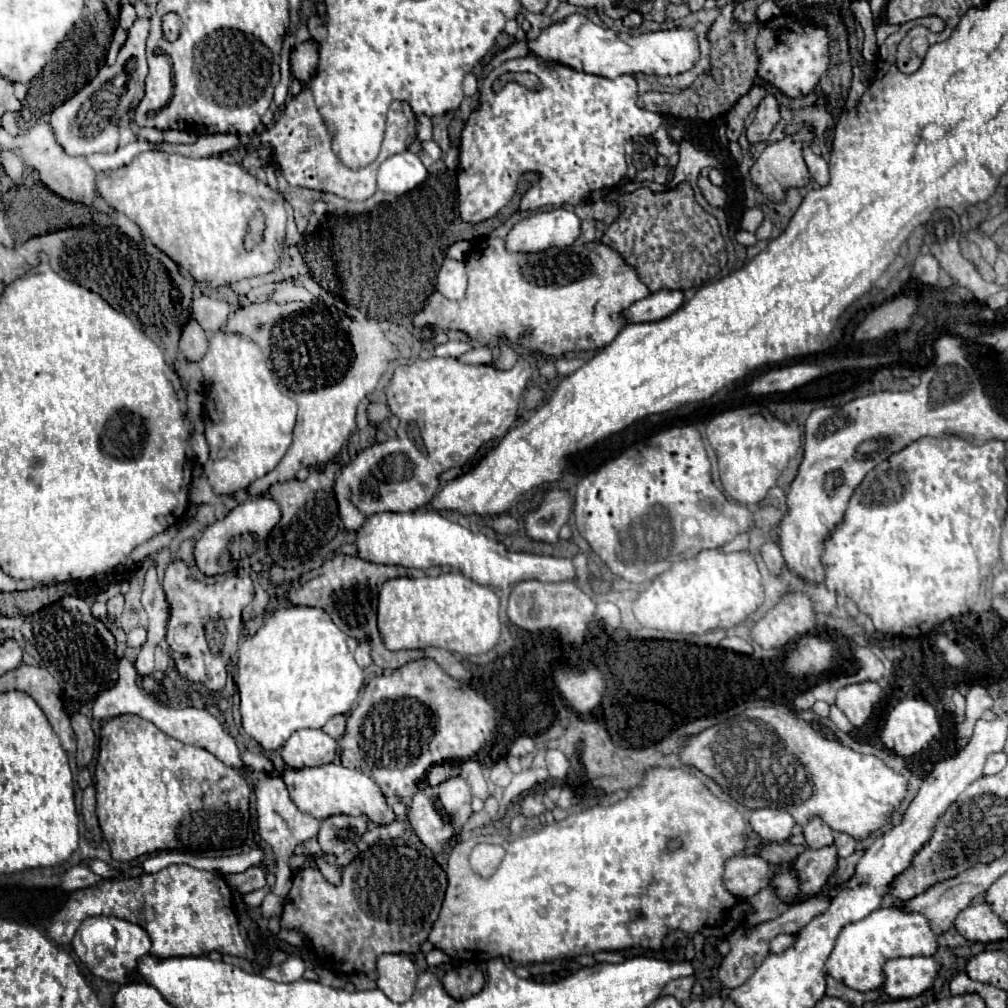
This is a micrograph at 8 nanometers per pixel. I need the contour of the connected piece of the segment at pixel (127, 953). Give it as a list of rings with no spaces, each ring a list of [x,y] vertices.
[[[96,916],[85,920],[72,940],[71,947],[79,958],[79,955],[83,953],[83,950],[87,950],[87,945],[92,944],[92,934],[99,932],[104,937],[102,945],[96,948],[96,956],[98,956],[98,966],[92,968],[92,972],[96,976],[102,976],[102,972],[108,972],[110,978],[104,978],[108,982],[116,982],[116,984],[128,984],[132,982],[136,976],[138,976],[138,960],[144,958],[148,952],[150,952],[150,938],[148,934],[140,928],[140,926],[134,926],[130,922],[120,922],[118,918],[113,916]]]

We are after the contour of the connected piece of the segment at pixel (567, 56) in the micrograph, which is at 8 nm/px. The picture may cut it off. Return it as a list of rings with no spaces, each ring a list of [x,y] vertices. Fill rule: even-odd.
[[[572,14],[556,24],[550,24],[542,34],[528,42],[528,54],[554,64],[568,64],[578,72],[588,72],[604,78],[616,78],[622,74],[656,74],[674,76],[686,72],[698,60],[696,34],[686,28],[664,30],[654,34],[624,34],[596,26],[582,14]]]

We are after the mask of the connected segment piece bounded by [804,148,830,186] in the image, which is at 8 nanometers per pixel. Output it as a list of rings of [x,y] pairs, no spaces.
[[[804,148],[804,160],[806,160],[806,164],[808,164],[810,176],[812,176],[820,186],[826,186],[826,184],[828,184],[828,178],[830,178],[828,162],[826,162],[822,156],[816,156],[810,148]]]

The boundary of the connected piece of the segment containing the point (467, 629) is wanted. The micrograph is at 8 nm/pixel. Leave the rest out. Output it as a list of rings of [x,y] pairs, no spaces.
[[[444,572],[436,578],[394,578],[380,590],[378,632],[388,650],[444,648],[474,656],[490,652],[500,638],[500,600],[492,588],[476,584],[460,572]]]

